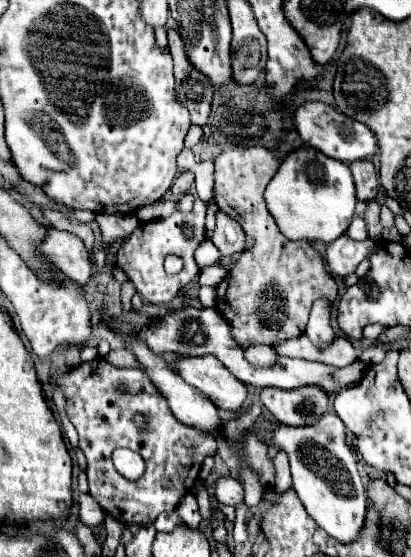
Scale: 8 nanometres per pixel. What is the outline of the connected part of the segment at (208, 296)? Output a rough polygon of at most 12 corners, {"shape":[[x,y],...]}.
{"shape":[[213,287],[199,289],[199,301],[203,307],[217,305],[217,295]]}

